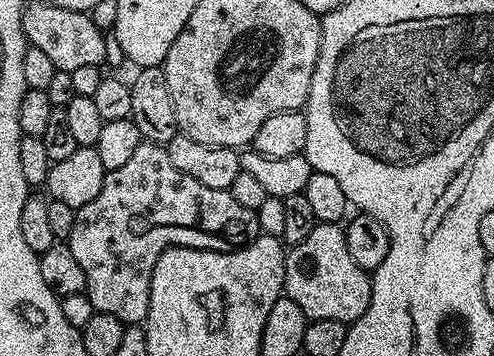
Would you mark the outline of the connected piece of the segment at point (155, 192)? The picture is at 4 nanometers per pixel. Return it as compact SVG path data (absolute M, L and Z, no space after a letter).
M143 141L122 167L105 172L99 197L76 208L76 213L67 245L71 253L75 253L75 261L79 261L85 274L84 294L89 296L94 312L119 317L119 321L126 325L144 324L151 297L151 273L155 269L155 261L159 261L168 247L235 251L255 241L263 231L257 220L258 212L239 205L229 190L207 189L207 185L195 181L195 177L179 173L179 169L171 165L171 157L167 157L164 146L148 141Z

